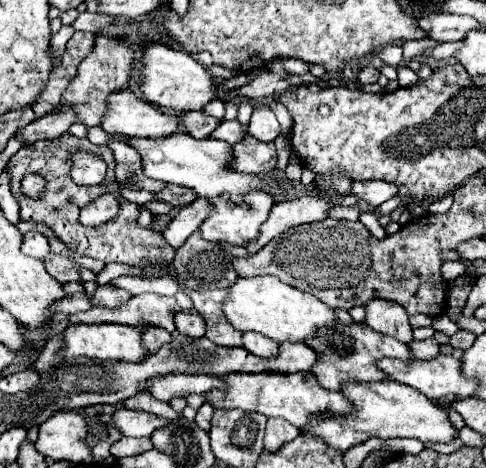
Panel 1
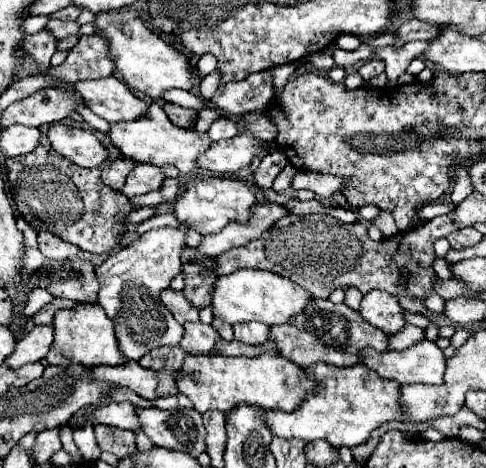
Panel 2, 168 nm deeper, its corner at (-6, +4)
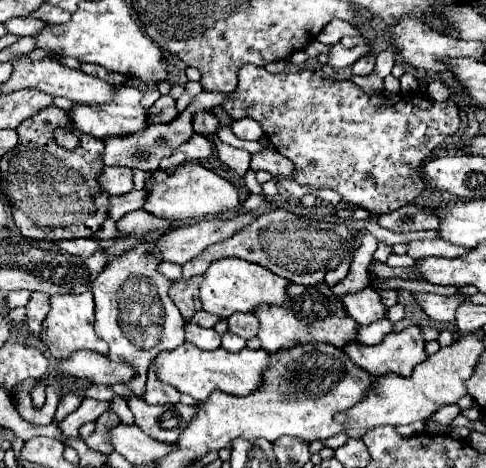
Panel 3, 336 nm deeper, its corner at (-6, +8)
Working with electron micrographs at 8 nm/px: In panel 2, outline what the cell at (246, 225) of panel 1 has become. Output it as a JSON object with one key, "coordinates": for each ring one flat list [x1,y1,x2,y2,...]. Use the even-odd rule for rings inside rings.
{"coordinates":[[196,176,192,182,186,184,186,192,176,200,176,218,178,222,188,224,192,230,200,232,202,236,220,232,228,222,246,224,252,216,252,206,256,204,256,194,240,180,230,178,200,178]]}

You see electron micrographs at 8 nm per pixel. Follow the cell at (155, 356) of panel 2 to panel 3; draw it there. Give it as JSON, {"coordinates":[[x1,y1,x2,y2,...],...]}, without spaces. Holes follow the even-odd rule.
{"coordinates":[[150,366,144,400,146,400,148,404,178,404,178,402,180,402,180,392,178,392,176,388,172,388,172,386,160,382,160,380,156,378,154,366]]}

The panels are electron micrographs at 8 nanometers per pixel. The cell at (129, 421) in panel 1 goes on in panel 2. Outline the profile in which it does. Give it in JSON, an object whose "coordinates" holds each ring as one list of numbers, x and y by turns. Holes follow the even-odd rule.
{"coordinates":[[110,402,106,406,100,406,94,412,94,418,96,418,98,424,108,424,108,426,116,426,116,428,132,430,132,432,142,430,142,426,138,424,138,414,136,414,134,404]]}

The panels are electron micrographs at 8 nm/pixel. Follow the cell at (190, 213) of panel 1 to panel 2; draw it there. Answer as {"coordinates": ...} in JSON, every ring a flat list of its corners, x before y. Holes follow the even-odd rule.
{"coordinates":[[178,224,176,228,166,226,144,232,138,240,118,250,96,268,96,276,102,284,98,292,98,304,114,320,120,350,128,360,140,360,146,352,162,344,180,344,184,336,184,328,164,308,158,296,170,284,170,280,182,272,180,254,182,246,186,246,184,242,188,230,190,228,186,228,186,224]]}

